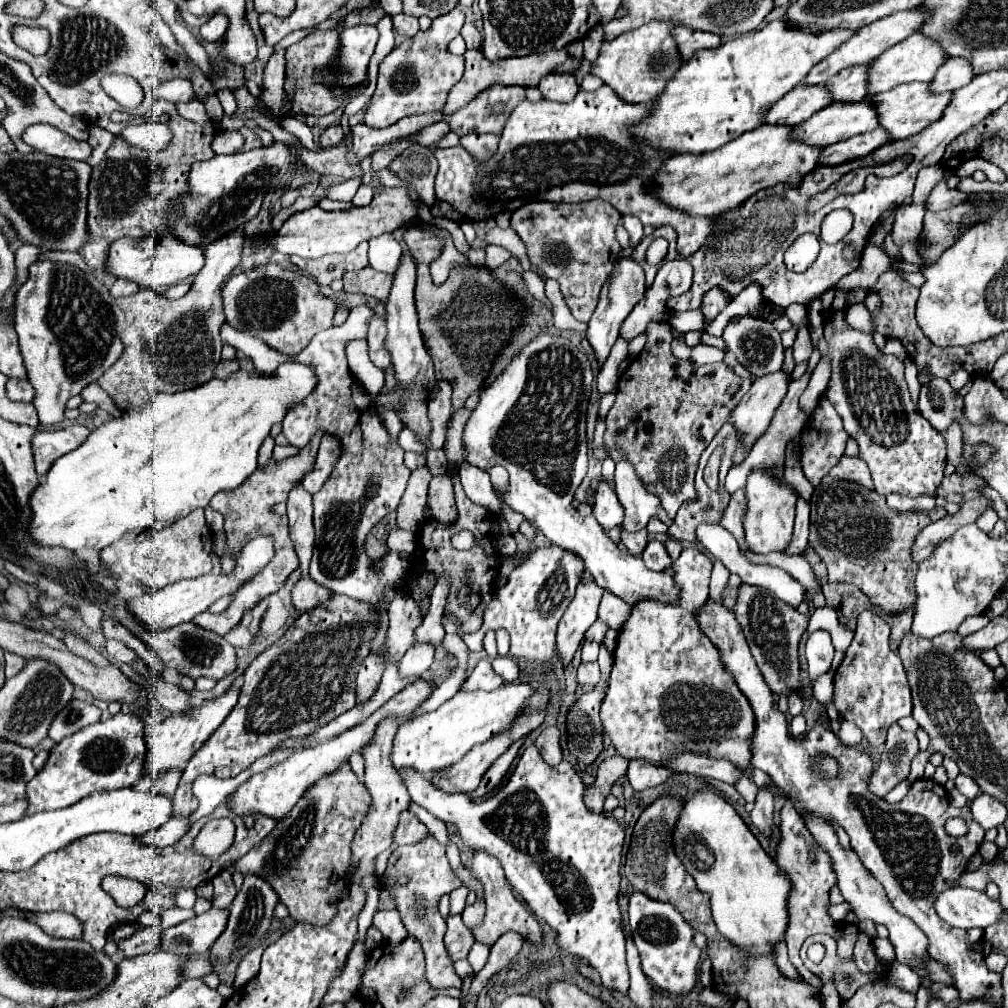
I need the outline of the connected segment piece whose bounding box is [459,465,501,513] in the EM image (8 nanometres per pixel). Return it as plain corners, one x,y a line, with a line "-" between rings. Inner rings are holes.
461,465
459,475
465,495
469,495
471,501
483,505
485,509
491,509
491,513
499,513
501,505
495,497
493,485
489,483
489,473
485,473
483,469
475,469
473,465

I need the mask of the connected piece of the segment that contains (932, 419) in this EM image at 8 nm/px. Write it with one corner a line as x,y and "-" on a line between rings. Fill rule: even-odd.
931,379
921,385
919,411
937,431
943,431
953,419
961,417
961,405
955,403
947,379

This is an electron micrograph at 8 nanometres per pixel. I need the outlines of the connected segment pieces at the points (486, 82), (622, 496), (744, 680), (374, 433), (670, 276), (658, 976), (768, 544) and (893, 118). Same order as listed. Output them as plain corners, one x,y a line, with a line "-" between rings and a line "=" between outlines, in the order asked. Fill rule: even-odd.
467,49
465,51
465,73
461,77
461,81
451,89
447,105
445,105
445,113
453,113
457,109
461,109
463,105
467,105
477,93
481,93
483,89
501,83
501,85
523,85
527,87
527,99
531,103
541,101
543,95
539,93
539,89
535,85
539,85
541,77
545,77
547,73
553,73
561,63
565,63
565,59
569,57
567,49
559,49
559,51
547,51
547,53
531,53
527,57
511,57
511,59
501,59
497,63
491,63
485,59
485,55
479,49
=
625,457
617,461
615,489
617,489
619,501
625,507
623,529
627,529
627,531
645,529
645,525
651,517
659,517
661,521
671,525
671,519
661,509
659,499
653,493
647,493
647,489
643,489
643,481
639,481
639,477
635,477
635,469
631,469
631,465
627,465
=
707,601
697,611
697,621
703,633
721,651
725,667
729,669
729,673
733,673
739,689
743,689
745,697
749,699
755,711
757,729
753,733
753,745
751,745
753,767
765,771
775,781
775,785
779,785
795,801
799,813
819,817
823,821
829,821
829,825
837,823
847,831
847,835
851,837
853,851
859,855
867,871
883,885
893,907
899,913
911,917
929,937
929,955
935,961
947,965
949,973
955,979
955,987
961,993
961,1001
973,1001
983,995
989,995
995,1007
999,1007
1001,975
989,971
985,965
985,957
973,949
973,945
983,939
983,929
971,929
971,931
953,929
935,913
935,897
943,893
943,889
955,887
955,881
959,881
959,877
965,873
965,865
969,857
977,851
985,835
985,829
973,821
969,807
963,809
953,807
949,803
945,787
941,787
935,781
917,781
913,789
895,805
887,803
881,797
875,797
867,789
867,781
871,779
873,773
871,757
865,751
853,751
841,747
841,743
837,741
837,737
829,727
829,719
825,713
815,721
813,729
803,737
796,739
787,735
785,715
771,709
773,695
765,685
761,671
755,665
743,629
737,623
731,609
-
815,753
829,753
839,761
841,775
837,777
837,781
833,779
821,781
817,775
811,773
811,769
807,769
807,763
-
951,817
965,819
969,827
967,835
951,837
945,831
945,823
-
953,843
961,847
961,853
953,855
949,851
=
369,305
353,307
341,327
331,327
323,333
317,333
307,349
303,349
297,357
277,353
261,339
231,329
227,323
221,327
221,339
251,357
259,373
273,373
283,361
311,363
319,373
319,385
315,387
315,391
303,403
293,407
281,423
283,435
295,447
305,447
319,427
325,433
339,437
343,445
343,455
337,461
329,481
319,493
313,495
315,549
309,565
309,577
315,583
331,589
333,593
343,593
359,601
375,603
383,597
385,585
397,581
409,569
409,554
390,551
387,559
381,563
381,569
375,571
375,561
367,559
363,543
369,529
387,513
397,509
409,483
411,471
403,465
403,449
397,443
389,441
381,421
375,415
375,405
371,403
367,391
363,391
363,387
355,383
353,375
349,373
345,355
347,341
365,339
371,317
377,317
377,313
=
685,259
667,261
651,287
647,287
645,297
635,305
631,315
623,321
621,337
633,339
643,333
651,321
667,319
667,299
687,292
692,285
693,268
=
635,891
629,897
629,925
633,931
633,941
639,949
643,973
661,989
669,993
687,993
697,983
697,965
701,949
693,943
693,929
683,917
669,905
653,901
643,893
=
753,471
747,481
747,513
743,519
745,539
751,551
771,553
785,551
793,537
793,519
795,519
795,495
797,491
787,483
779,483
773,477
=
913,81
907,85
899,85
887,93
875,95
875,107
879,113
879,123
889,131
893,141
899,141
903,137
911,137
915,133
921,133
927,129
927,125
939,121
943,115
943,109
949,105
953,93
931,93
931,83
927,81

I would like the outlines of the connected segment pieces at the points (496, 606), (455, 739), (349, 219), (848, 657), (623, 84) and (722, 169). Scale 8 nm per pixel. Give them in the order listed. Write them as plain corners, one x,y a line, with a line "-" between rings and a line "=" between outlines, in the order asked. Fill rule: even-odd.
557,547
537,549
535,553
531,553
529,561
513,569
507,583
495,591
491,605
485,609
485,621
481,629
461,635
461,639
465,641
469,651
483,651
483,637
487,635
487,631
505,629
511,637
511,655
515,659
551,669
551,661
559,661
559,653
555,649
557,623
573,601
575,587
581,581
583,571
583,561
573,553
=
505,683
495,691
459,691
439,709
419,715
399,727
391,753
393,767
397,771
415,767
421,773
431,773
433,769
455,765
455,761
461,761
475,745
505,733
517,717
527,711
527,701
533,695
535,687
531,683
=
379,185
375,189
373,201
365,207
351,207
341,211
325,211
319,205
293,213
279,231
273,233
273,245
277,251
285,255
299,255
307,259
323,257
327,253
349,253
353,251
361,241
369,241
373,237
379,237
383,233
393,233
405,223
411,223
419,215
419,203
409,197
409,191
405,187
383,187
=
863,611
857,617
855,637
845,651
845,659
835,671
833,705
839,715
855,723
869,745
883,745
887,729
901,717
911,715
911,691
899,655
889,649
889,625
875,611
=
651,21
651,25
643,25
633,29
631,33
623,33
615,37
615,41
605,41
599,51
599,59
593,63
591,73
601,77
621,99
627,103
651,103
663,93
663,87
675,73
683,67
683,59
679,57
679,49
675,45
673,31
675,25
671,21
=
763,123
751,133
743,133
729,145
723,145
711,153
699,155
675,155
655,173
653,183
659,187
657,195
673,207
679,207
693,215
715,215
725,209
741,205
745,199
761,189
783,185
799,185
799,181
815,169
819,153
823,149
811,149
791,141
795,127

